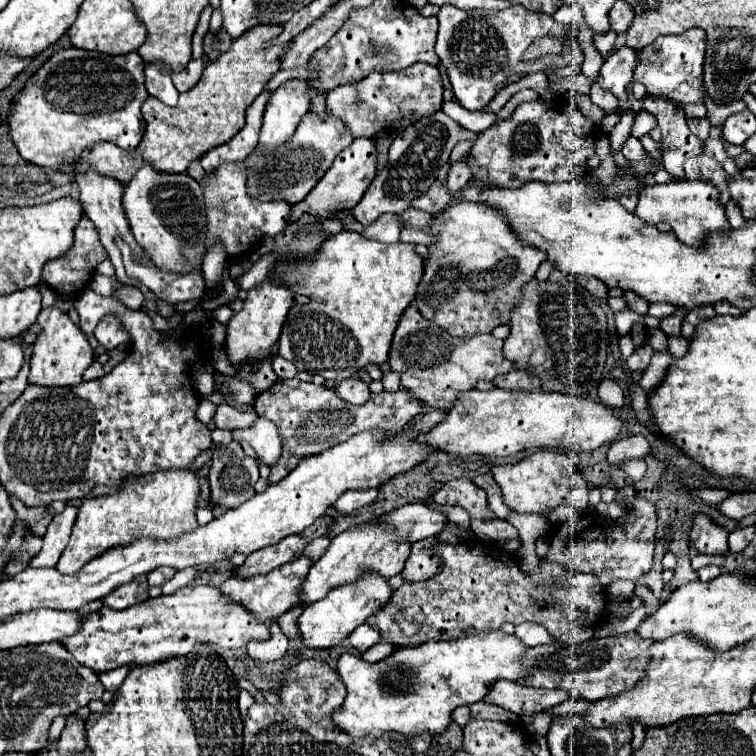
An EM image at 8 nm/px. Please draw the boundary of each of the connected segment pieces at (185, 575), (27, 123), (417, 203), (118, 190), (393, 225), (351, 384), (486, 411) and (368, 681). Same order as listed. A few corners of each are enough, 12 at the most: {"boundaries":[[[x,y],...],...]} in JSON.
{"boundaries":[[[185,568],[161,586],[163,594],[193,584],[199,568]],[[59,50],[9,114],[27,162],[71,176],[97,142],[137,148],[137,52]],[[435,182],[413,208],[437,214],[449,202],[447,186]],[[93,168],[75,182],[87,218],[95,224],[115,276],[131,284],[121,252],[121,236],[139,248],[121,206],[123,186]],[[383,214],[363,236],[391,244],[399,240],[397,214]],[[355,376],[335,386],[337,396],[351,404],[365,404],[369,386]],[[463,392],[419,440],[453,456],[593,452],[621,418],[589,396]],[[503,630],[345,652],[333,722],[439,734],[495,680],[529,676]]]}

